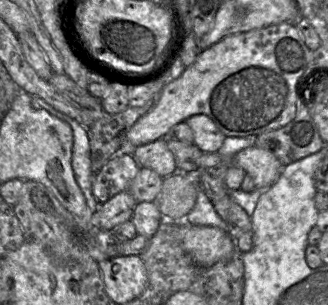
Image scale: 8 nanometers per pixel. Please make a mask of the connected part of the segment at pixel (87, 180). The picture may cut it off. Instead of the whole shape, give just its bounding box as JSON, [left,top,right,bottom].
[32,96,99,213]

